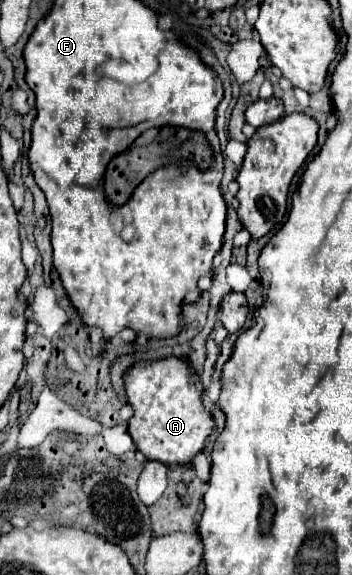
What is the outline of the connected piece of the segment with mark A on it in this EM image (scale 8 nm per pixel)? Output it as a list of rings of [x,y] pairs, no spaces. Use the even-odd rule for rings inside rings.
[[[164,358],[138,362],[126,372],[124,386],[128,392],[128,404],[134,408],[134,416],[128,422],[128,432],[136,448],[148,460],[156,460],[166,466],[188,464],[204,448],[206,438],[216,428],[216,422],[202,404],[202,394],[186,360]]]

